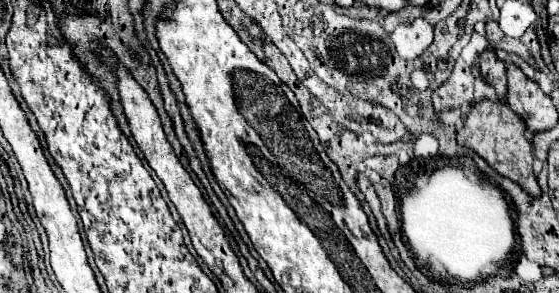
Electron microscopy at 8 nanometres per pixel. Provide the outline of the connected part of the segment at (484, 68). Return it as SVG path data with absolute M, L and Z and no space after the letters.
M485 50L479 56L479 70L487 84L491 84L497 92L497 98L503 100L507 96L507 76L505 76L505 62L497 58L495 50Z

